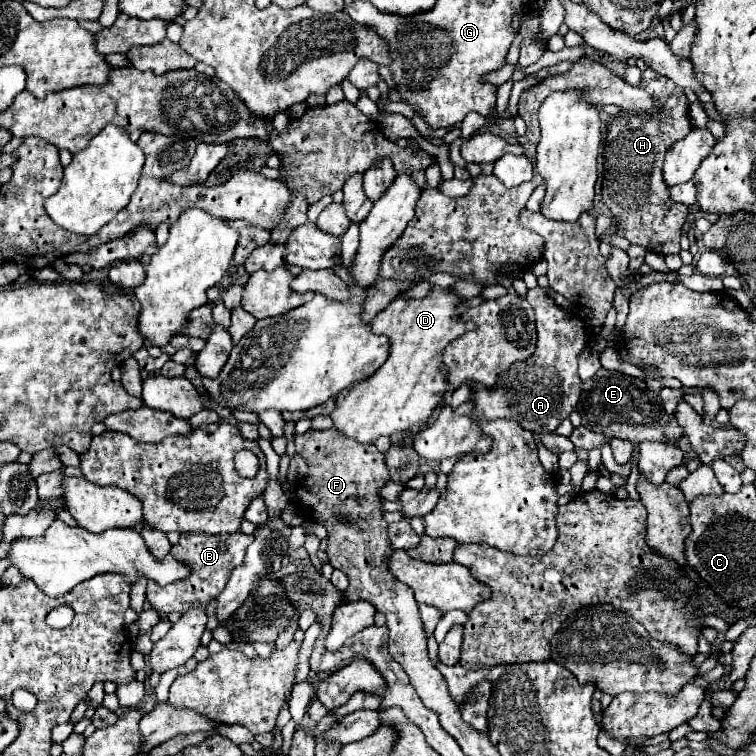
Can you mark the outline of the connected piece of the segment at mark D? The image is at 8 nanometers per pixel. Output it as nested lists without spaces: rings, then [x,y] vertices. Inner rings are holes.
[[[434,287],[424,299],[396,297],[374,317],[370,329],[390,339],[390,357],[370,379],[356,383],[356,387],[348,391],[340,391],[336,397],[336,407],[330,417],[340,435],[360,443],[376,443],[380,435],[402,433],[418,425],[422,429],[428,423],[432,409],[448,387],[442,372],[444,349],[474,327],[474,323],[458,321],[458,301],[460,299],[448,289]]]

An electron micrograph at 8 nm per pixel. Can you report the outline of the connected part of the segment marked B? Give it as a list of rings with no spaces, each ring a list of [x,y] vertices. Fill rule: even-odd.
[[[242,531],[220,533],[220,535],[184,535],[176,545],[172,545],[170,555],[174,559],[178,559],[180,563],[188,565],[190,575],[186,579],[180,579],[172,585],[164,585],[164,587],[158,587],[158,583],[150,581],[146,599],[150,601],[152,609],[156,609],[162,615],[172,613],[172,611],[184,613],[190,603],[198,601],[198,603],[206,605],[210,599],[218,597],[222,593],[222,589],[226,587],[232,569],[244,561],[248,543],[252,543],[252,537],[244,535]]]

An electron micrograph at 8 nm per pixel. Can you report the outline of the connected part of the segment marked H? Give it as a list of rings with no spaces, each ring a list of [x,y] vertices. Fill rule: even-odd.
[[[652,67],[642,73],[642,89],[660,99],[664,115],[640,119],[640,115],[624,111],[610,119],[604,145],[602,201],[618,223],[618,235],[626,237],[630,243],[644,245],[648,251],[670,255],[674,253],[674,247],[680,247],[680,233],[688,207],[668,199],[668,187],[662,179],[662,161],[664,153],[692,131],[688,119],[688,99],[682,87],[672,83],[672,79],[658,75]]]

